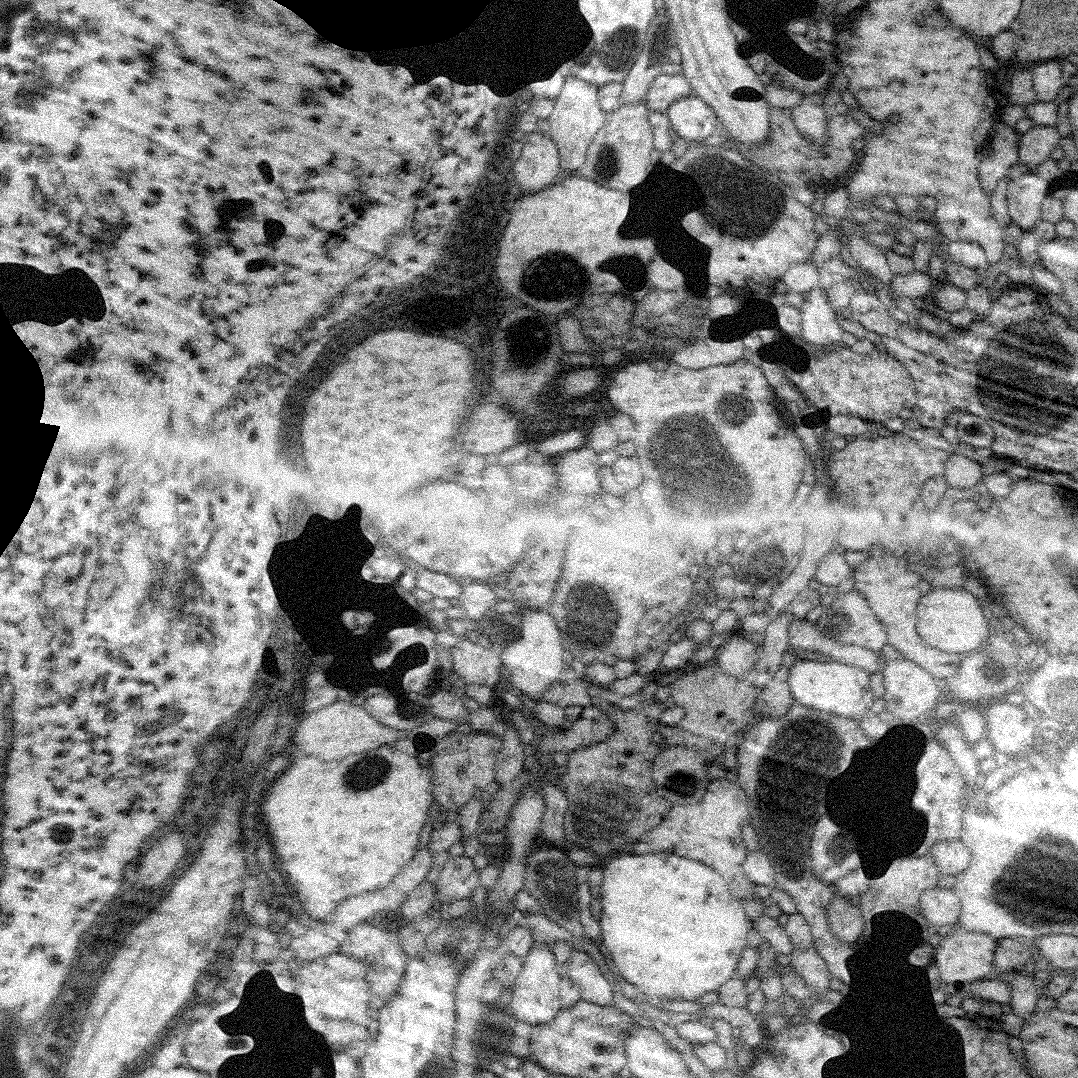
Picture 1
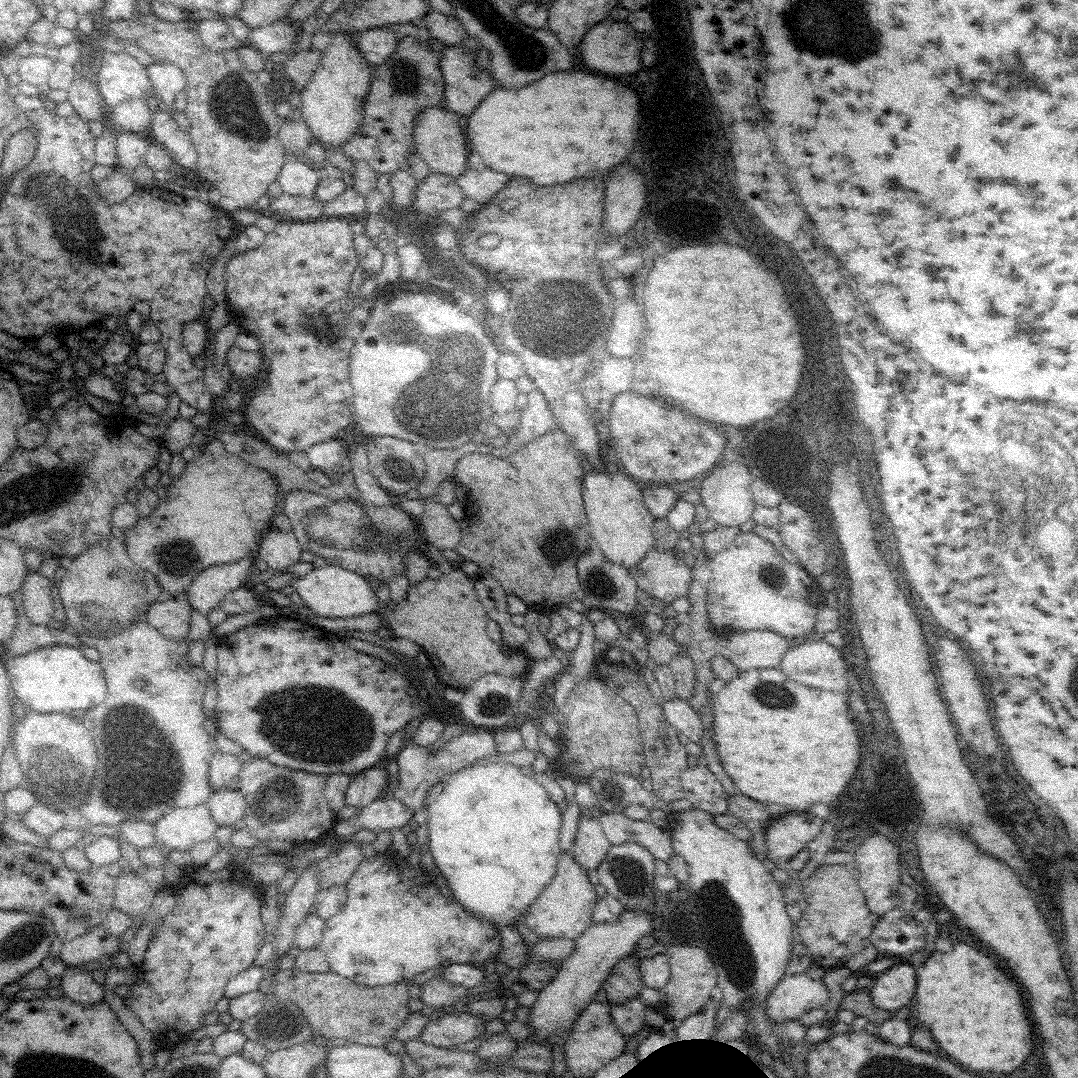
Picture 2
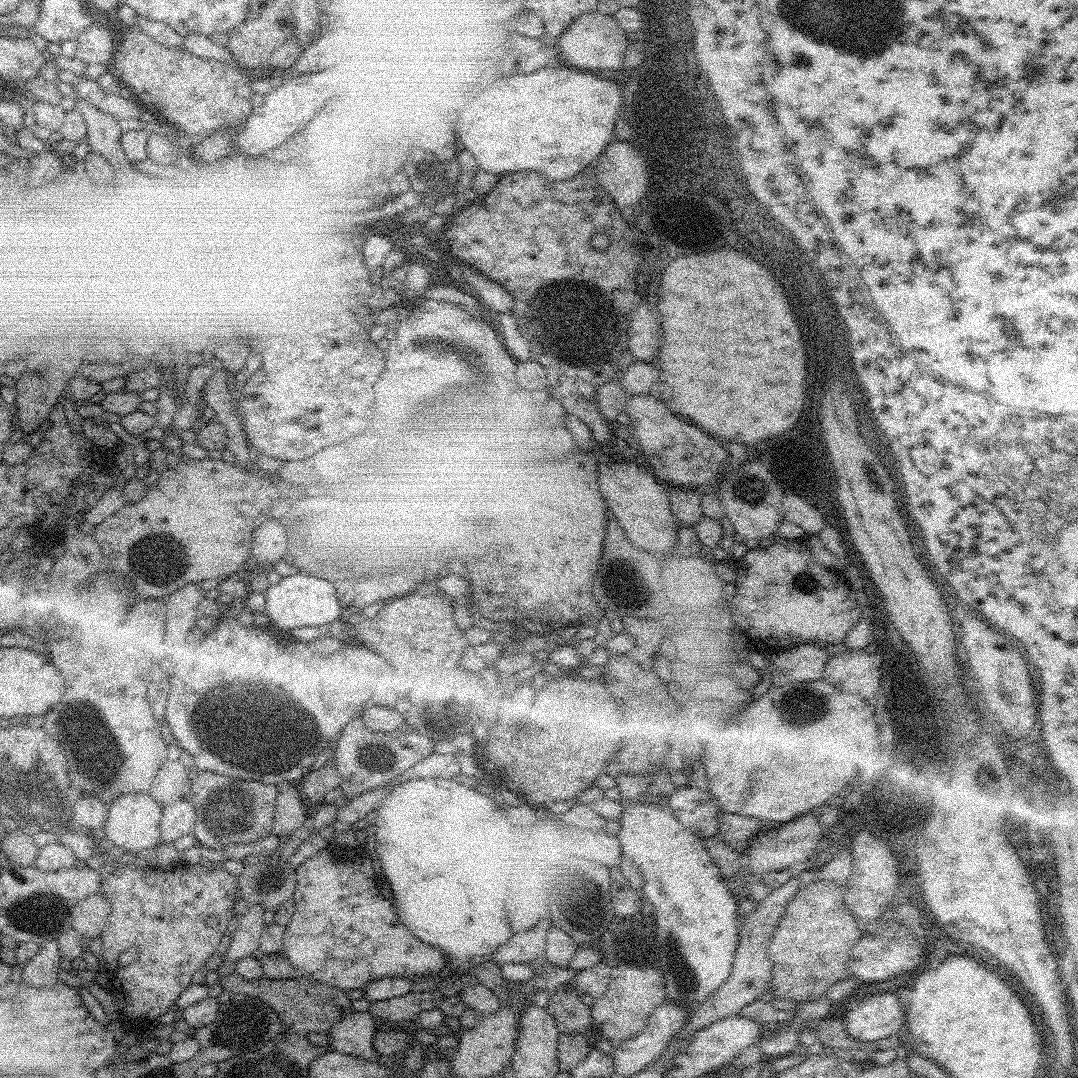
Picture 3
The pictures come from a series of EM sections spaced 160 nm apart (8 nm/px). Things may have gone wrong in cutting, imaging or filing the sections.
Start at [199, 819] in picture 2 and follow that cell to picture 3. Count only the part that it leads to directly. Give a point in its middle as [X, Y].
[133, 822]

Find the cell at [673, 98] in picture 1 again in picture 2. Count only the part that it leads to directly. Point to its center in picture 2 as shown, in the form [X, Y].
[393, 7]

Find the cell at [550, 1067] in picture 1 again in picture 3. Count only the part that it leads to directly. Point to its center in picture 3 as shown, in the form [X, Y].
[570, 1012]

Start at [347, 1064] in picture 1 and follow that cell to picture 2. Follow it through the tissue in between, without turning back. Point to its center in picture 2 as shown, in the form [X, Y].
[794, 995]

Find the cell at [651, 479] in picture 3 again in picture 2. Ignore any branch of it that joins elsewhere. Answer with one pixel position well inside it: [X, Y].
[618, 523]

